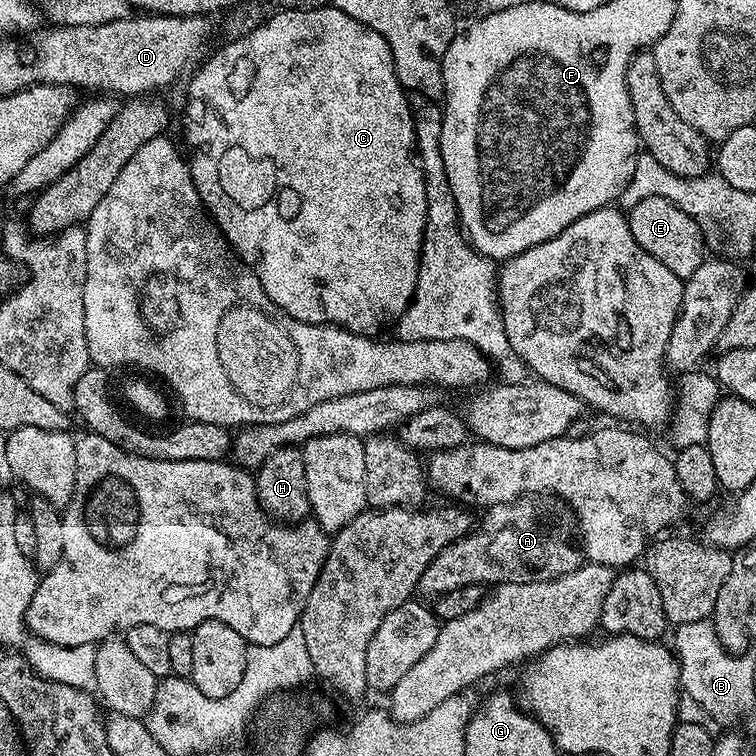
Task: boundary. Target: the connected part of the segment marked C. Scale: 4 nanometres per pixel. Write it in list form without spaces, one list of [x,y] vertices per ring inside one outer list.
[[[325,6],[279,12],[266,22],[259,24],[250,34],[246,34],[237,40],[227,41],[223,46],[225,48],[218,49],[208,61],[205,59],[195,69],[195,71],[197,70],[196,77],[188,84],[188,105],[184,108],[184,140],[188,143],[189,153],[187,152],[187,155],[190,157],[192,177],[194,178],[194,186],[200,195],[200,203],[204,205],[208,215],[212,217],[216,227],[220,229],[233,252],[252,269],[252,273],[258,278],[258,282],[262,282],[262,290],[266,290],[269,301],[275,304],[283,315],[293,316],[296,320],[302,321],[303,324],[330,324],[337,328],[345,328],[348,332],[353,332],[359,336],[375,337],[377,334],[383,333],[380,331],[387,324],[389,326],[395,325],[412,301],[415,283],[418,282],[420,251],[422,250],[424,227],[427,220],[426,182],[423,180],[423,170],[414,155],[416,142],[411,108],[407,102],[407,91],[396,77],[392,51],[386,42],[386,38],[382,38],[382,34],[378,34],[378,30],[370,30],[370,26],[350,18],[350,14],[342,14],[342,10],[338,10],[335,6]]]

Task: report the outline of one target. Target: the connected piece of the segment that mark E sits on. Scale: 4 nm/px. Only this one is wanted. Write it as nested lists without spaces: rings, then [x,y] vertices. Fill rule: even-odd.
[[[661,196],[642,198],[642,202],[627,209],[626,215],[630,234],[634,234],[634,242],[638,242],[638,246],[642,246],[646,254],[658,258],[662,266],[674,270],[674,274],[678,274],[680,280],[687,280],[690,274],[694,274],[694,270],[698,270],[698,266],[702,266],[706,259],[704,252],[706,233],[695,218],[674,206],[674,202]]]

